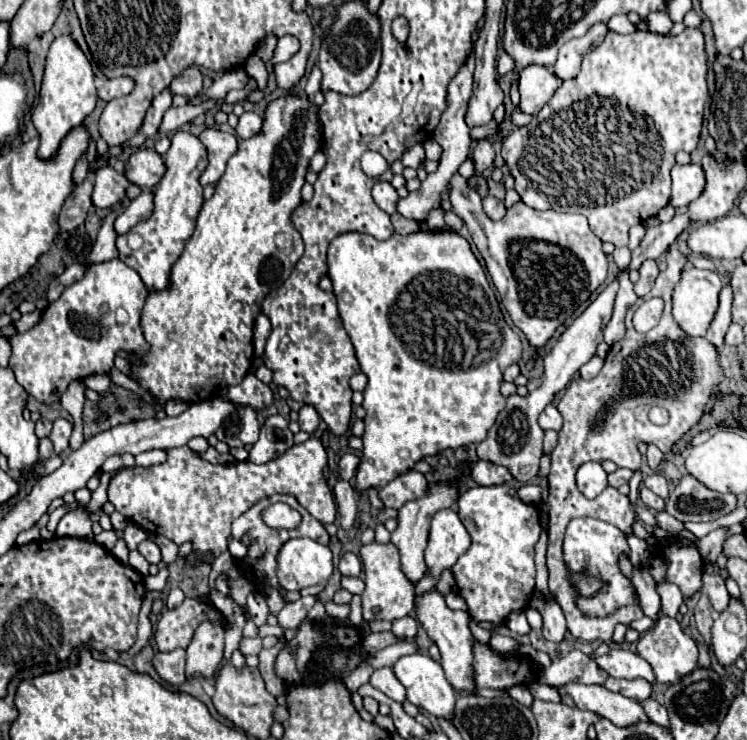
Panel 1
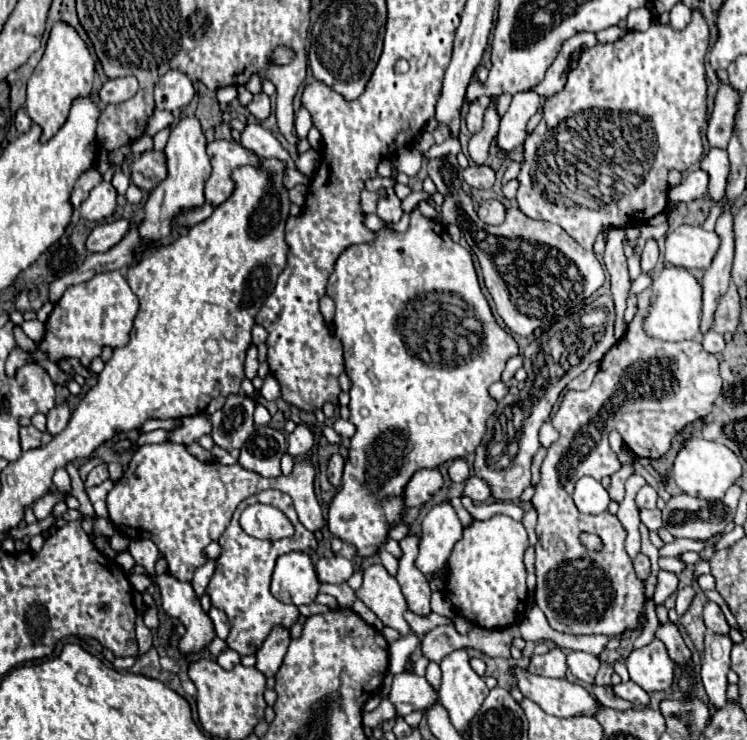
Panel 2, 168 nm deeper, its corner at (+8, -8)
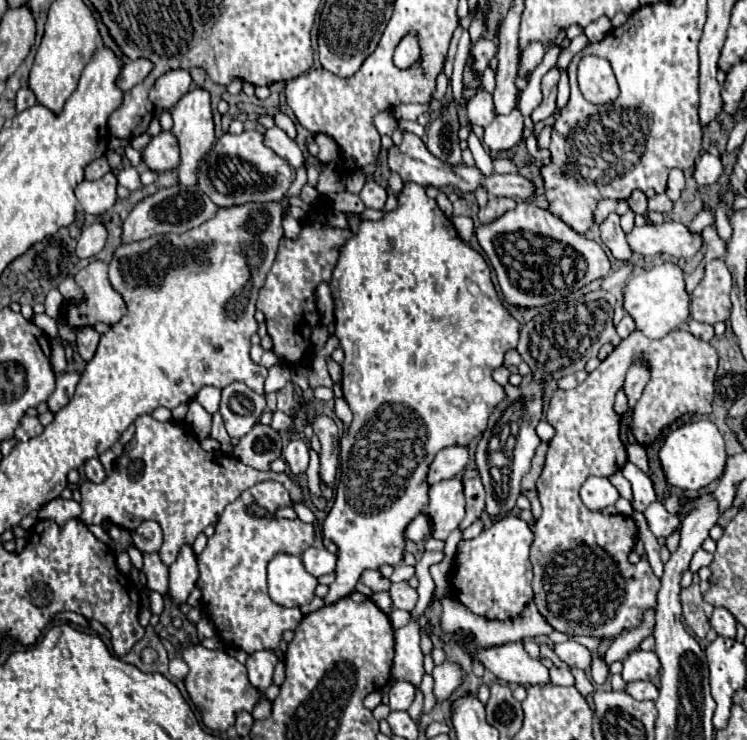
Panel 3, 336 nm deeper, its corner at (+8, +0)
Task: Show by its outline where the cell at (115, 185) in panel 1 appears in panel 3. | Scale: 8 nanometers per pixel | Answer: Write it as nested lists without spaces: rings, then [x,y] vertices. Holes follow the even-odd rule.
[[[109,172],[101,180],[95,180],[95,182],[83,180],[75,188],[75,196],[87,214],[99,216],[99,214],[111,210],[111,206],[115,204],[115,200],[117,200],[115,188],[117,188],[117,178],[113,172]]]

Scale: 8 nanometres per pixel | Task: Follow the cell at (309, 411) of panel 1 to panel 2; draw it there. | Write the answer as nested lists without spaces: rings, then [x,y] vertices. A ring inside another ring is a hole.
[[[299,424],[287,438],[287,452],[293,456],[293,458],[301,458],[305,454],[309,454],[309,450],[313,448],[315,444],[315,438],[311,434],[311,430],[303,424]]]

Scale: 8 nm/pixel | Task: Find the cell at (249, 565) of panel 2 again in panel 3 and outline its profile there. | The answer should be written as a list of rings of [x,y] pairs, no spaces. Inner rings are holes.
[[[259,482],[253,488],[245,490],[235,502],[225,508],[223,516],[215,524],[215,534],[209,538],[207,548],[199,556],[197,586],[203,592],[203,608],[209,614],[209,620],[215,624],[219,638],[227,646],[237,646],[247,654],[271,648],[281,658],[281,634],[285,630],[293,630],[303,614],[299,608],[287,608],[269,598],[267,564],[277,552],[301,556],[309,546],[313,546],[315,530],[311,524],[305,524],[299,518],[253,518],[247,514],[247,504],[251,502],[257,502],[269,512],[275,512],[283,506],[293,508],[293,500],[287,488],[279,482]]]

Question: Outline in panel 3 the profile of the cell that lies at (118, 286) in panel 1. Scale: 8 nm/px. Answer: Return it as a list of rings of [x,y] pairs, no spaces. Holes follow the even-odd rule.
[[[95,260],[89,266],[81,268],[75,274],[75,282],[77,286],[83,290],[85,300],[75,300],[75,302],[67,302],[63,312],[61,312],[61,320],[65,320],[71,328],[85,328],[85,326],[95,326],[97,322],[103,322],[107,326],[117,324],[125,312],[127,312],[127,304],[123,300],[123,296],[111,286],[109,276],[107,276],[107,264],[103,260]]]

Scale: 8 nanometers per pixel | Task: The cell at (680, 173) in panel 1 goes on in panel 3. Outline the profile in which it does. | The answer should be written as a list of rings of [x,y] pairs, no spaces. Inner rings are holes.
[[[703,154],[697,162],[695,162],[695,182],[701,186],[713,184],[719,180],[723,168],[721,168],[721,160],[713,154]]]

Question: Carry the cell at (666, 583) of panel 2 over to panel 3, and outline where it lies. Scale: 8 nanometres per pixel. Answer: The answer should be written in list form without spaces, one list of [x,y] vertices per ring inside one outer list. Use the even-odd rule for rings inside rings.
[[[699,548],[692,557],[689,570],[696,573],[701,566],[709,566],[709,562],[711,562],[711,554],[703,550],[703,548]]]

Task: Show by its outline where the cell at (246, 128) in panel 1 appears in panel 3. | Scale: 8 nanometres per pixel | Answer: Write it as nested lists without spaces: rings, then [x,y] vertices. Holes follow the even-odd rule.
[[[281,128],[265,130],[263,132],[263,142],[271,150],[275,150],[281,158],[285,158],[293,168],[303,166],[303,152],[301,152],[301,148]]]

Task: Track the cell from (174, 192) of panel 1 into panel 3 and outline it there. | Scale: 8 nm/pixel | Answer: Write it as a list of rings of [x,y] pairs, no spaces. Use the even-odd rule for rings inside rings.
[[[203,88],[187,92],[175,106],[173,110],[173,136],[179,142],[181,150],[181,160],[177,166],[177,180],[181,186],[195,186],[197,184],[197,168],[201,158],[211,150],[215,142],[215,132],[213,132],[213,116],[211,116],[211,104],[209,104],[209,94]]]

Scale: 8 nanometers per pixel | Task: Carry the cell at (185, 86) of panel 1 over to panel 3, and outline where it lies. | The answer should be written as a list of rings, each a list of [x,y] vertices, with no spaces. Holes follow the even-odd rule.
[[[169,70],[157,78],[149,96],[153,104],[169,108],[175,106],[179,98],[189,92],[189,86],[191,86],[191,76],[187,70]]]

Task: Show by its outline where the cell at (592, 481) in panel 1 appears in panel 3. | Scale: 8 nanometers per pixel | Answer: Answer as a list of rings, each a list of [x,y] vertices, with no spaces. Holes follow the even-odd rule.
[[[589,476],[581,486],[581,500],[589,510],[603,510],[615,504],[617,498],[619,498],[619,492],[607,478]]]

